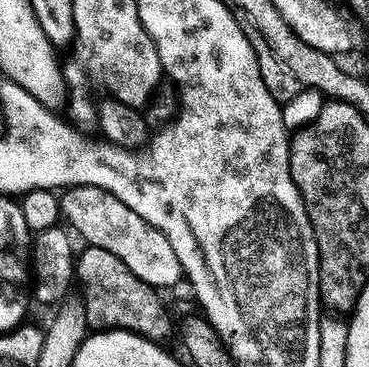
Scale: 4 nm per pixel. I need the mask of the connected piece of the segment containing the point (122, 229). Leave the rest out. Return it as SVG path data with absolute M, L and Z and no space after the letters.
M74 185L66 188L60 194L59 200L62 218L66 222L70 221L68 224L72 232L78 238L81 236L85 245L103 247L103 251L111 251L111 255L123 259L123 263L127 263L127 267L131 267L131 271L135 271L135 275L139 275L143 283L158 290L165 291L168 285L177 285L180 281L182 284L183 270L179 255L175 255L175 247L171 247L167 235L147 223L143 215L131 211L127 203L94 185Z

